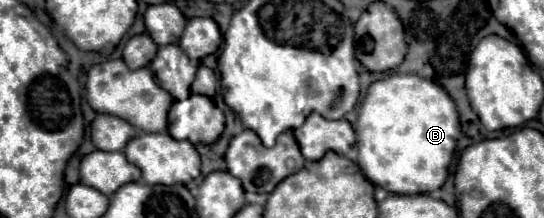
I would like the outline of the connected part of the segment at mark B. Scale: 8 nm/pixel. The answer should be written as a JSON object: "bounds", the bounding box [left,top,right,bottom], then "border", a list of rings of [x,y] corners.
{"bounds":[356,75,460,193],"border":[[[390,75],[374,81],[360,105],[356,139],[358,139],[358,167],[366,179],[390,193],[432,193],[444,185],[448,165],[454,157],[456,141],[460,137],[458,111],[450,95],[434,81],[418,75]]]}

